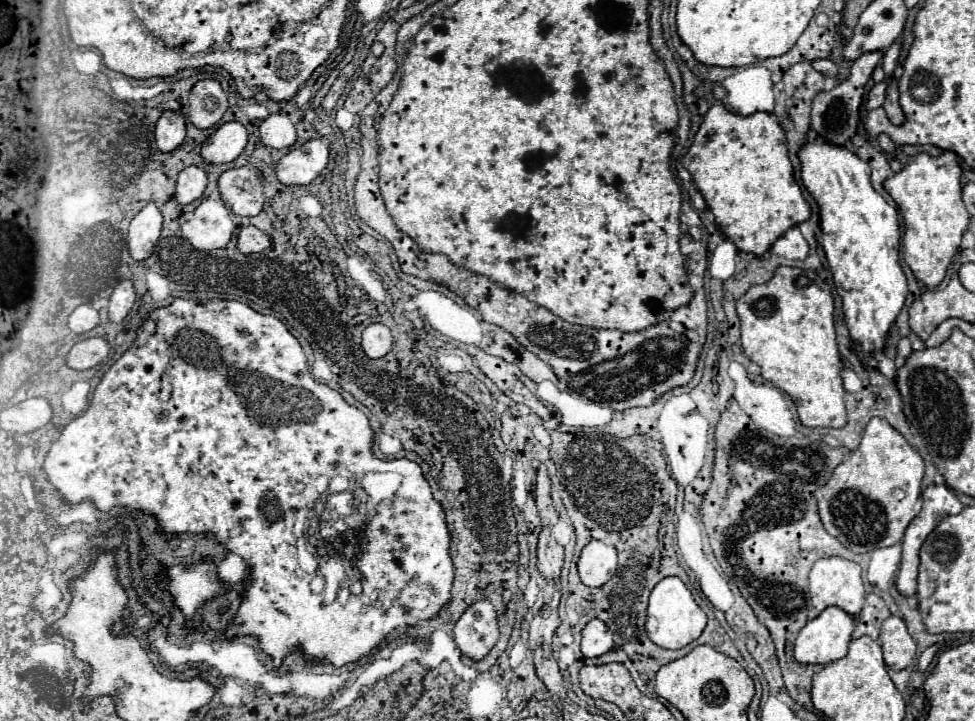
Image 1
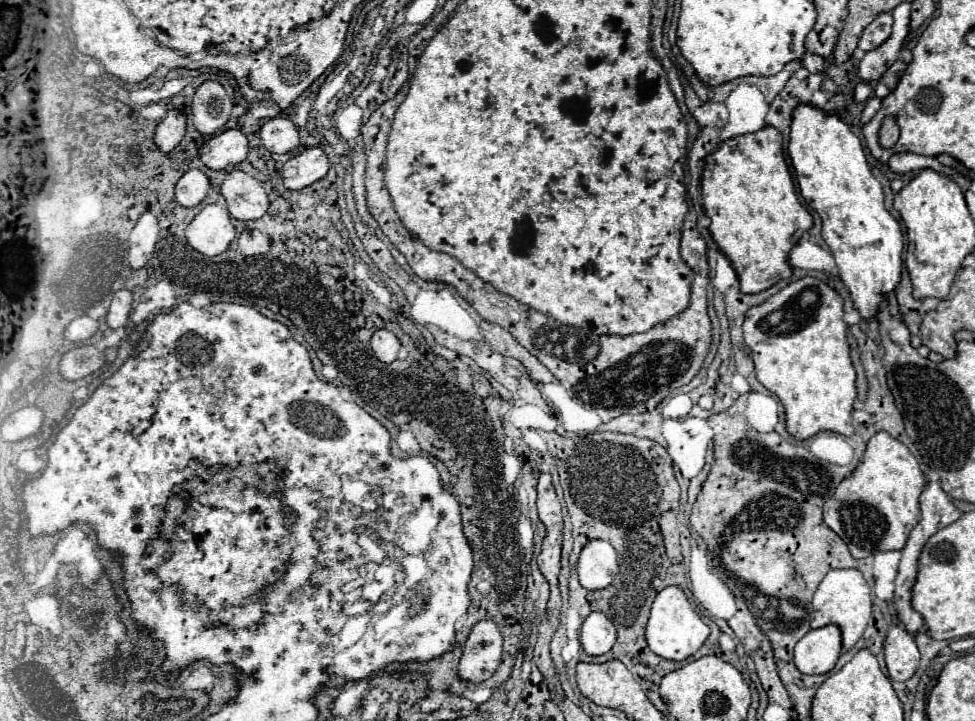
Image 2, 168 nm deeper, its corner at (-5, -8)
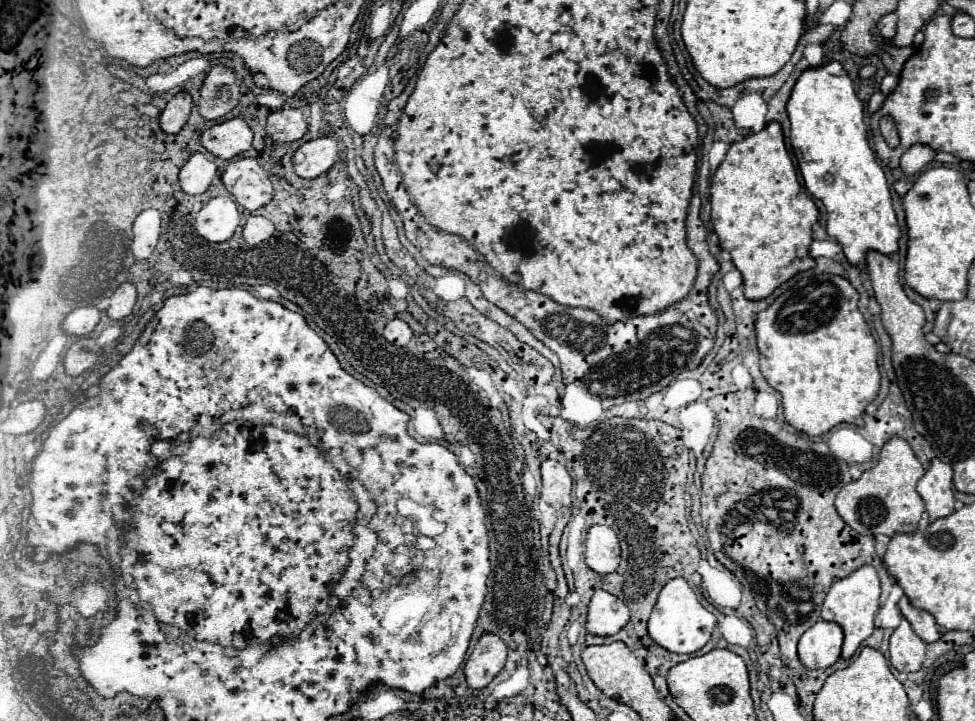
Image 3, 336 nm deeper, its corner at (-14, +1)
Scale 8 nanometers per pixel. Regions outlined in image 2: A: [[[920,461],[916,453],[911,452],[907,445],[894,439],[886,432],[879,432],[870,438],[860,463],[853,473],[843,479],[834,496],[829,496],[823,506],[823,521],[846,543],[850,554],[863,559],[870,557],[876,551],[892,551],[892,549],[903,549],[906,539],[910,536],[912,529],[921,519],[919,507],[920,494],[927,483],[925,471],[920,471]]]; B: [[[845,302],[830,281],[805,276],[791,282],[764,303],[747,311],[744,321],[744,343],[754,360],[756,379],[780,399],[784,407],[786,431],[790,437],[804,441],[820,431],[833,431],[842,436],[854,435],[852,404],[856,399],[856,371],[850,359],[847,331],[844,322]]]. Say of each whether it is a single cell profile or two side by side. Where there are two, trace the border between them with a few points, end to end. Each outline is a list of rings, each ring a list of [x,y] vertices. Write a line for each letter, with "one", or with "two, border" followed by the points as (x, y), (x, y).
A: one
B: one

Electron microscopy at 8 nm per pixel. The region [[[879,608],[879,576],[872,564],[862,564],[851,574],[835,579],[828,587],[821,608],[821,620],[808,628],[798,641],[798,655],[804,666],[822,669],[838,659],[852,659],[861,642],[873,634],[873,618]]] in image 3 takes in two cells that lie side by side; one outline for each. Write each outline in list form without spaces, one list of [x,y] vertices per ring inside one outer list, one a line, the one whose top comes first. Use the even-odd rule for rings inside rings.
[[[862,564],[851,574],[835,579],[828,587],[827,595],[821,608],[821,618],[835,622],[843,628],[844,641],[841,658],[852,659],[858,653],[861,642],[873,634],[873,618],[879,608],[879,576],[872,564]]]
[[[821,619],[798,641],[799,659],[812,669],[833,666],[841,656],[843,641],[843,628],[835,622]]]

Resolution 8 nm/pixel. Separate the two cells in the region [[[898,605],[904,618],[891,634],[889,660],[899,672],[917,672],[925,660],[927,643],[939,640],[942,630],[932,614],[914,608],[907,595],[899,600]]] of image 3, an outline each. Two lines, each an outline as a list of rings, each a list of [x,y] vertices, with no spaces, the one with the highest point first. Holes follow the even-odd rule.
[[[907,595],[899,600],[898,605],[902,616],[909,621],[911,628],[915,634],[918,634],[919,638],[928,643],[939,640],[942,630],[930,612],[914,608]]]
[[[902,618],[899,626],[891,634],[889,650],[891,650],[891,664],[899,672],[917,672],[925,660],[927,643],[915,634],[911,624],[906,618]]]

